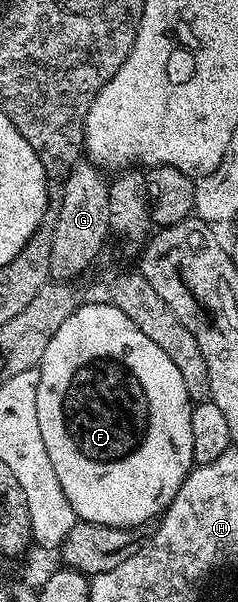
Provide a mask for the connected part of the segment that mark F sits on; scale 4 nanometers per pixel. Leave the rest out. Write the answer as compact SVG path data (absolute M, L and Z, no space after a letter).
M111 303L105 305L82 304L55 331L51 343L47 343L47 351L43 351L40 363L39 391L35 395L35 411L39 411L39 431L43 431L43 444L47 446L47 455L51 458L51 467L55 467L55 479L59 479L59 487L63 487L63 495L67 495L67 503L75 511L75 515L82 521L90 521L96 525L133 529L137 525L145 525L149 520L160 518L175 499L183 479L189 470L194 468L193 448L191 447L191 411L194 402L189 400L187 386L183 384L183 375L179 375L179 367L171 363L171 358L159 348L159 343L147 339L119 307Z

